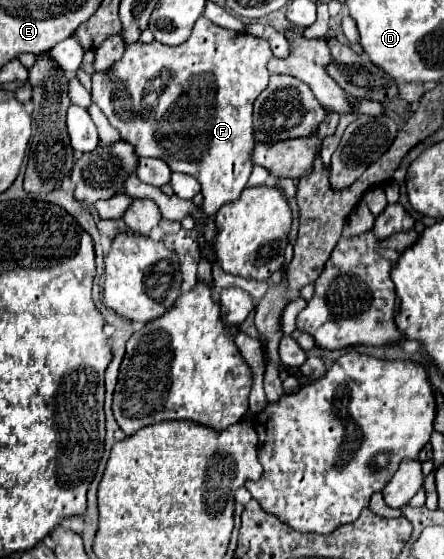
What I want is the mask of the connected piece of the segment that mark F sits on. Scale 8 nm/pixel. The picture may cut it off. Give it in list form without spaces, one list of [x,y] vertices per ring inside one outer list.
[[[201,16],[201,18],[195,22],[189,40],[187,40],[185,44],[181,44],[181,46],[163,46],[163,44],[159,44],[159,42],[155,42],[155,40],[153,40],[151,44],[143,44],[143,42],[127,44],[123,58],[117,60],[107,72],[93,72],[93,76],[91,76],[91,100],[101,108],[101,112],[107,116],[107,120],[111,122],[111,126],[121,132],[121,138],[135,148],[135,154],[137,154],[137,156],[161,158],[161,160],[171,168],[171,172],[185,172],[185,174],[195,176],[195,178],[201,182],[201,188],[203,188],[201,192],[203,192],[203,196],[205,196],[205,204],[201,206],[201,210],[203,210],[203,220],[207,220],[207,218],[215,216],[215,212],[217,212],[223,204],[237,200],[239,194],[243,192],[243,188],[247,186],[249,176],[251,176],[251,168],[253,168],[251,150],[253,150],[253,146],[255,146],[253,126],[251,126],[251,114],[253,114],[253,102],[255,102],[255,98],[257,98],[257,96],[267,88],[267,84],[269,84],[267,62],[269,62],[271,56],[273,56],[273,52],[271,52],[267,40],[257,38],[257,36],[251,36],[251,34],[243,34],[243,32],[225,30],[225,28],[213,24],[211,20],[207,20],[205,16]]]

